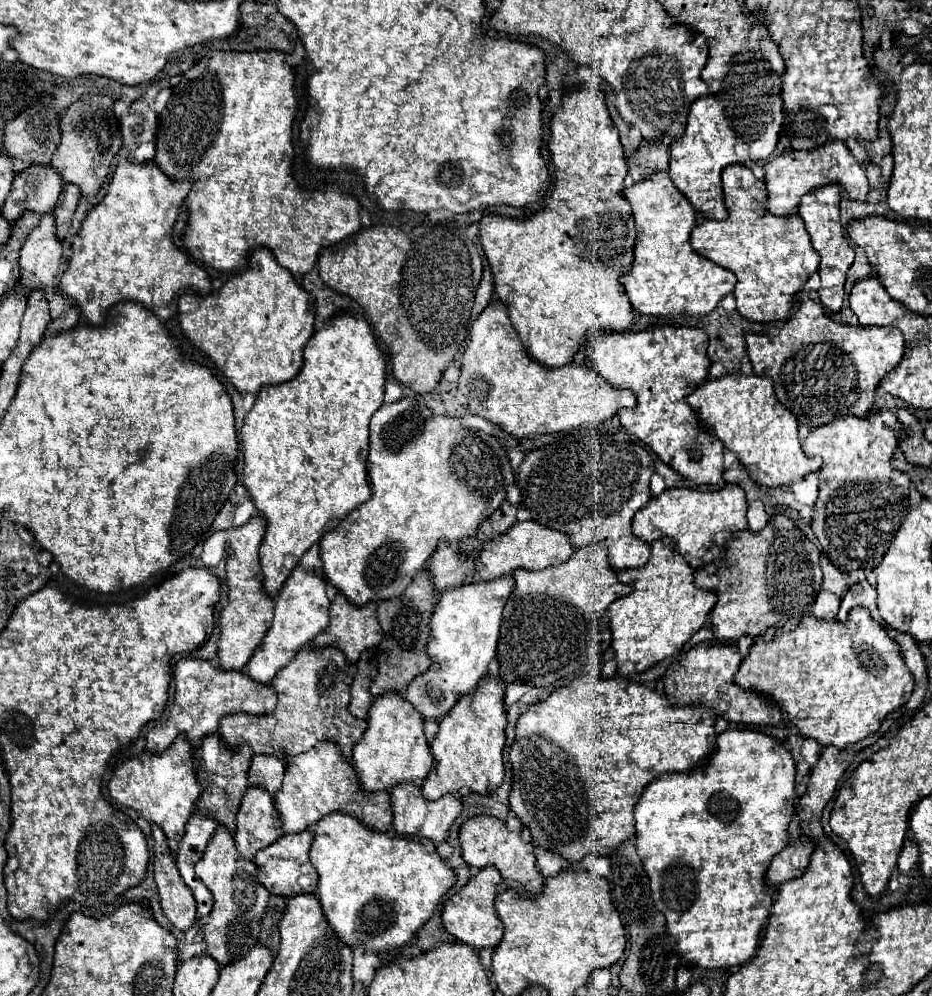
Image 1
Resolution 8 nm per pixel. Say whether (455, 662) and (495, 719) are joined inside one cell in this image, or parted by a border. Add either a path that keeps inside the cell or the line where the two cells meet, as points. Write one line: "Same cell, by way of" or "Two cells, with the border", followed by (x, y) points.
Two cells, with the border (439, 721), (448, 715), (448, 712), (454, 708), (456, 702), (462, 696), (475, 692), (481, 681), (489, 677)

